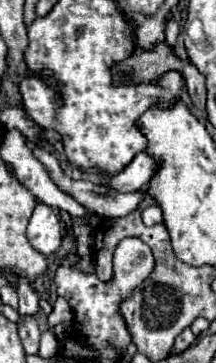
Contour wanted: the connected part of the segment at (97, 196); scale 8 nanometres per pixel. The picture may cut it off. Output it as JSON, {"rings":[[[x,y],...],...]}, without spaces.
{"rings":[[[28,143],[34,151],[34,155],[46,165],[46,169],[50,171],[54,183],[68,195],[72,195],[80,205],[84,205],[86,209],[96,211],[98,217],[104,219],[116,219],[116,217],[126,217],[128,213],[136,211],[140,199],[144,193],[136,191],[136,193],[118,193],[112,191],[104,185],[96,185],[90,181],[72,181],[70,177],[66,177],[56,161],[54,155],[42,151],[38,145]]]}

